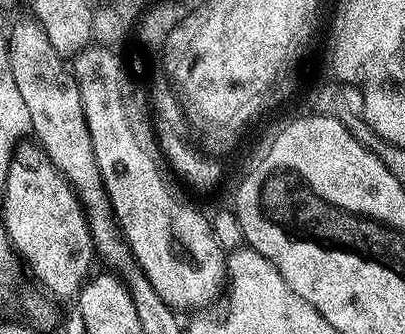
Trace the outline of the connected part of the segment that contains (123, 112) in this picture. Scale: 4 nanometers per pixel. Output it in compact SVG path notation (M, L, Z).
M86 48L71 62L71 73L81 89L83 112L91 132L95 160L99 164L113 215L117 217L117 224L129 242L138 266L147 280L151 280L151 288L155 288L157 295L178 311L193 310L204 302L215 301L220 290L222 293L227 282L227 254L215 240L212 221L208 217L204 218L195 207L185 206L183 195L169 191L169 176L150 123L146 93L141 90L137 92L124 64L115 55L112 49Z

